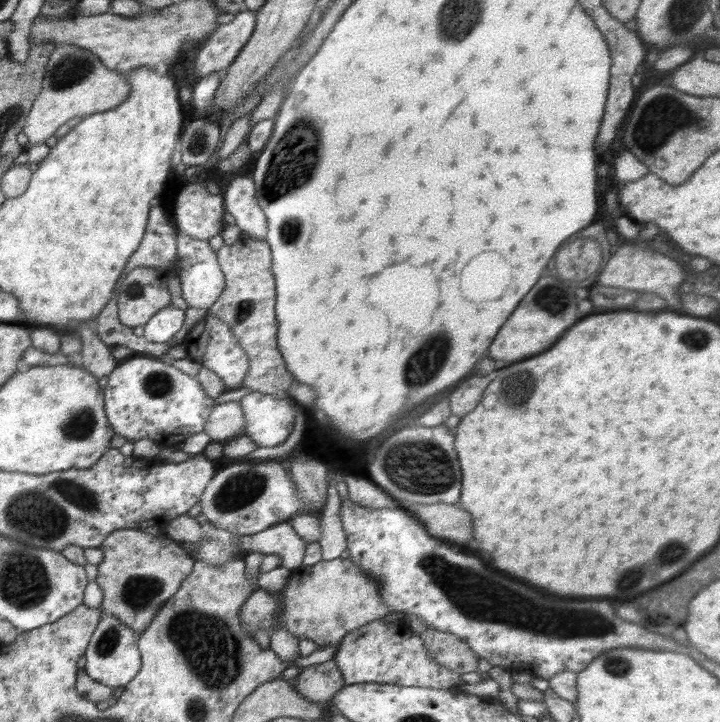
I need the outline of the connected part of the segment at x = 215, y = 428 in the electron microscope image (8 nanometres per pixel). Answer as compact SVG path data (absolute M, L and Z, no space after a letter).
M236 401L215 404L204 423L204 432L212 444L225 444L237 436L244 436L246 430L242 408Z

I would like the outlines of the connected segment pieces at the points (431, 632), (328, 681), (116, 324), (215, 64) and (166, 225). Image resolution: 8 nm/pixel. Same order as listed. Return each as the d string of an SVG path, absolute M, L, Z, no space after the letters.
M427 629L418 634L428 654L444 668L457 674L466 674L478 669L478 660L467 642L460 636L448 632L438 632L438 629Z
M332 659L302 668L299 675L292 680L292 685L306 699L328 702L347 684L342 677L342 671Z
M114 286L114 293L108 301L108 305L102 309L102 313L90 324L100 341L107 346L114 348L122 346L132 349L134 353L149 354L152 357L162 357L176 344L150 343L143 336L133 334L133 327L125 326L119 322L117 314L117 294Z
M244 8L234 20L216 28L194 60L194 76L200 80L214 72L224 73L254 32L256 11Z
M151 207L148 222L146 224L146 230L144 236L134 251L134 254L130 256L128 264L122 270L119 280L124 278L124 275L138 267L165 267L169 270L170 261L175 259L176 256L176 226L171 215L167 213L162 207Z

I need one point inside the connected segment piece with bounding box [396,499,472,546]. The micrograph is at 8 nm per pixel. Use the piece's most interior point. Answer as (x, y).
(442, 520)

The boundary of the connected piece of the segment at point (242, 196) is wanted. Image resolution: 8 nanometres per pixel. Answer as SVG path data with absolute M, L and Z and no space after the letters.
M234 178L223 194L225 211L230 212L242 234L266 239L267 218L256 200L255 184L252 178Z

